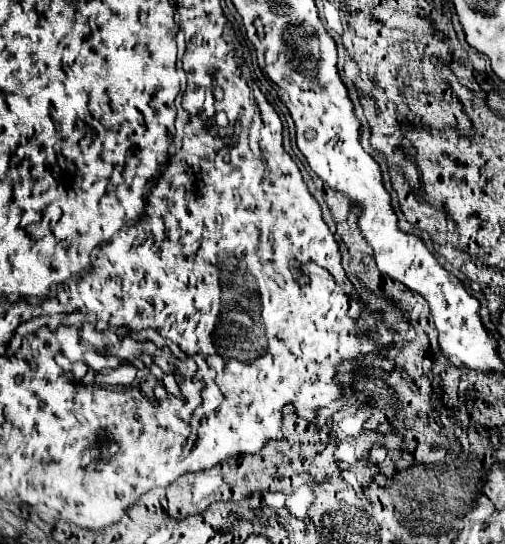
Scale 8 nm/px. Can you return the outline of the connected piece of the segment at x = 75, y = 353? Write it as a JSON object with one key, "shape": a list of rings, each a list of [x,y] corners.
{"shape":[[[60,325],[52,333],[58,336],[61,352],[70,362],[84,361],[84,351],[81,347],[80,335],[75,335],[75,326]]]}

